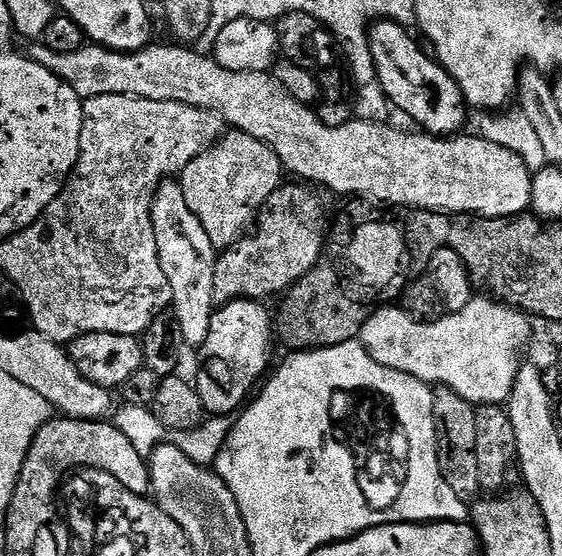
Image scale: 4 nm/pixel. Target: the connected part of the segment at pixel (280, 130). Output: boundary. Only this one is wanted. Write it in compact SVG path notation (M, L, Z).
M42 42L33 44L36 45L30 51L31 60L38 62L38 66L46 66L46 70L66 82L66 86L70 86L82 98L118 94L158 102L182 102L186 106L210 110L222 117L225 125L231 126L235 131L250 134L250 138L258 138L258 142L273 148L285 169L296 175L293 177L312 186L321 184L340 196L348 196L344 198L363 198L381 206L401 204L401 209L404 210L431 209L433 212L472 213L474 216L490 219L518 216L527 213L532 207L534 173L514 151L488 142L479 134L457 134L447 138L429 136L419 131L403 132L400 128L391 128L388 122L359 118L353 118L337 128L326 126L309 105L292 98L272 74L235 73L234 70L226 70L220 66L211 55L200 50L191 52L191 47L177 46L175 43L172 45L153 42L137 52L116 52L113 48L85 46L82 50L74 50L74 54L58 54Z

